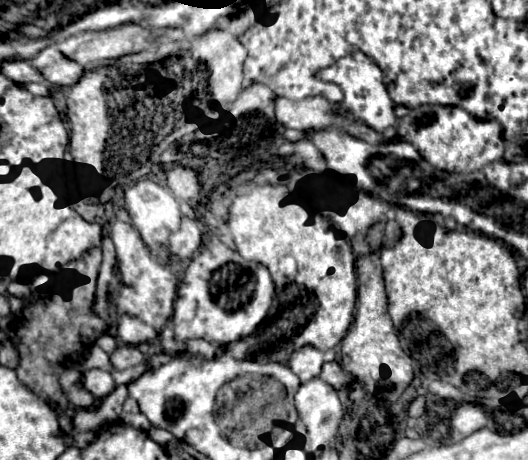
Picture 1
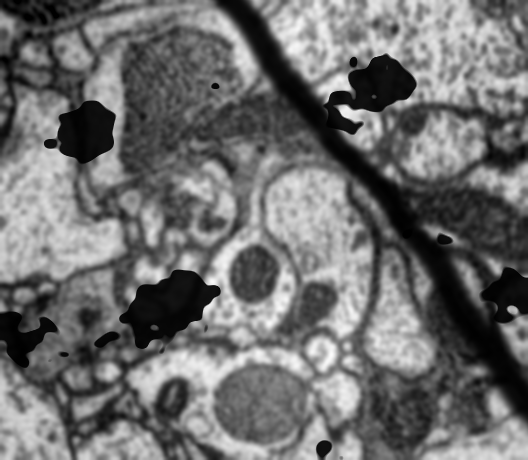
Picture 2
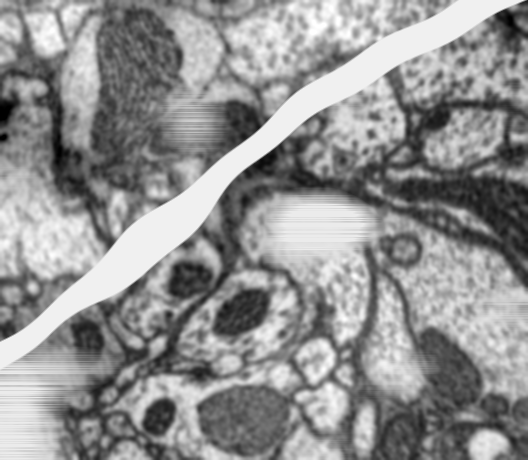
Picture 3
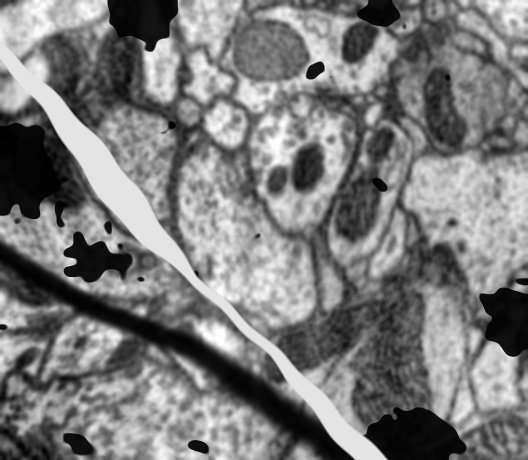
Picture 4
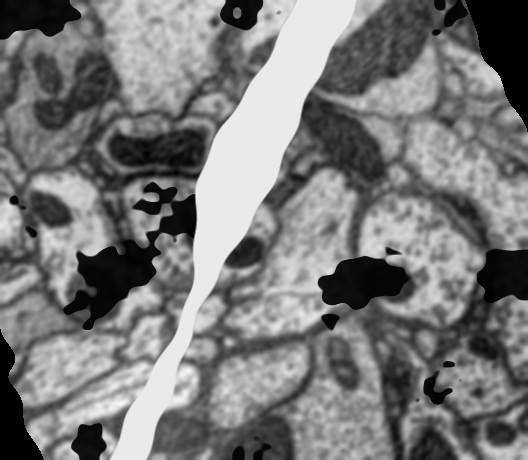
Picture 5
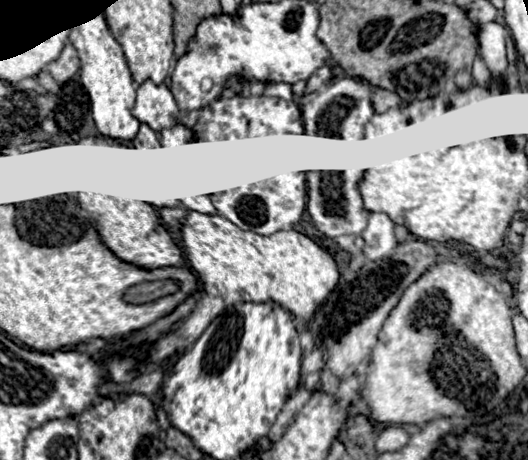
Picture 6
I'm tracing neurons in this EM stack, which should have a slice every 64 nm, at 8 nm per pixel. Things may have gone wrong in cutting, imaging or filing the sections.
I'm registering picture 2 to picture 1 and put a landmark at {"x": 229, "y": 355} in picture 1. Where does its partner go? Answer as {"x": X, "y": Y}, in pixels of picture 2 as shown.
{"x": 242, "y": 346}

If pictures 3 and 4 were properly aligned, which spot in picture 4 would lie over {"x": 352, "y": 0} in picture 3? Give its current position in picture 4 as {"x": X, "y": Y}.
{"x": 227, "y": 441}

